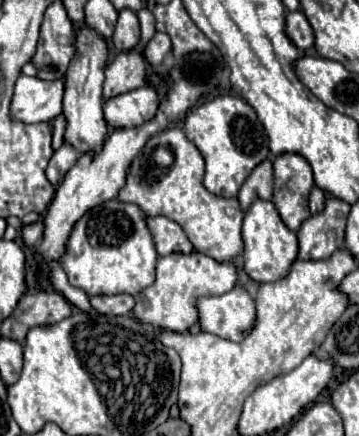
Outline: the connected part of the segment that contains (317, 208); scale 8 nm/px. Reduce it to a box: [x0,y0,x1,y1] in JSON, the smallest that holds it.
[310,187,326,215]

